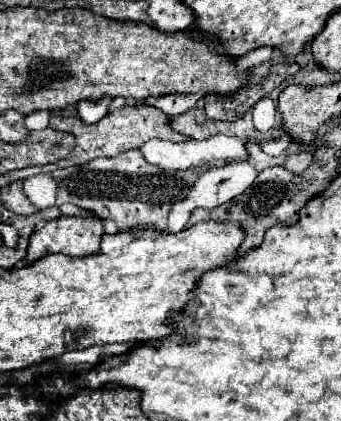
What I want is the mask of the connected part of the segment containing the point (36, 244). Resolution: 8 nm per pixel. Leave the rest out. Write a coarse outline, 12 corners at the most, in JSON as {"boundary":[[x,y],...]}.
{"boundary":[[60,216],[30,236],[26,258],[98,252],[98,216]]}

